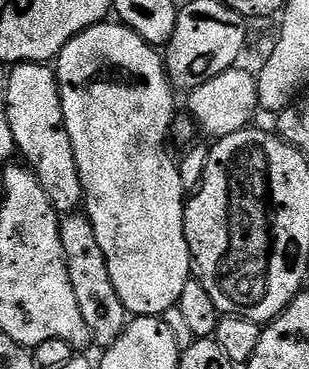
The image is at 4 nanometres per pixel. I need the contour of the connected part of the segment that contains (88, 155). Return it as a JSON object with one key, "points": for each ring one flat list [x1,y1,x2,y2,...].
{"points":[[106,21,97,23,91,29,79,33,71,41,67,41,65,48,58,53,55,60,55,70,57,73,57,84,61,94,61,104,63,105,63,117,65,118,65,128,71,137,71,149,75,153,77,162,77,172,81,178,81,184,85,190,83,200,84,210,90,225,95,229,99,249,103,249,107,269,111,273,111,281,123,301,126,312,130,316,156,315,161,317,165,311,177,306,179,297,183,293,183,285,191,279,191,260,189,257,189,246,185,236,185,204,187,202,187,192,180,181,180,169,178,160,169,156,169,151,165,148,165,142,171,139,171,128,175,123,173,115,173,95,174,88,169,81,169,74,165,72,165,60,162,52,158,48,152,47,139,33,135,33,131,28,125,26,120,21]]}

